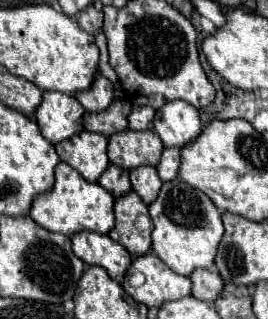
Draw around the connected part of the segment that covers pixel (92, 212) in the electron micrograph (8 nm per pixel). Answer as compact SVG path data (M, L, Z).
M60 162L54 172L54 186L52 190L38 194L32 200L30 206L30 218L36 220L42 228L50 232L60 232L64 236L72 236L82 230L98 232L98 234L108 234L114 226L114 212L112 212L114 196L106 192L100 184L84 180L72 166L66 162Z

